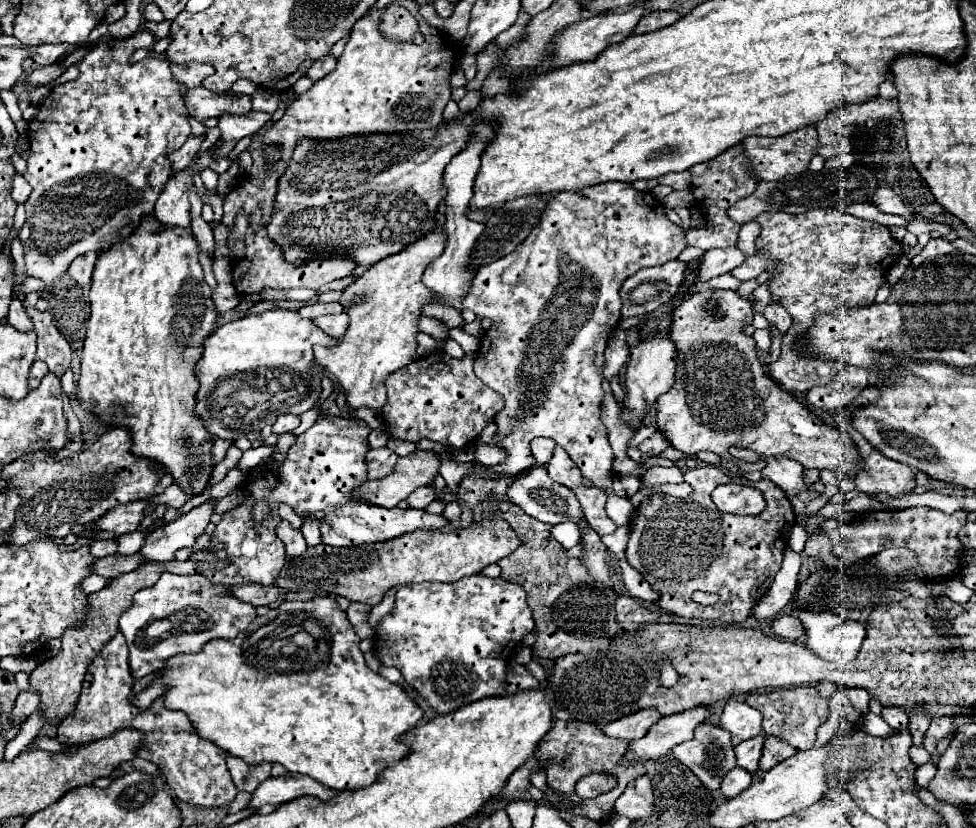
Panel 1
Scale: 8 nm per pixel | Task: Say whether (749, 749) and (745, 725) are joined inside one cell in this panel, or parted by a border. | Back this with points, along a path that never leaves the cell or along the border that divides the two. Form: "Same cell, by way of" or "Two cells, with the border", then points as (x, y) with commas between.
Two cells, with the border (733, 746), (737, 746), (738, 744), (740, 744), (740, 742), (744, 742), (744, 740), (749, 740), (754, 736), (764, 734)

